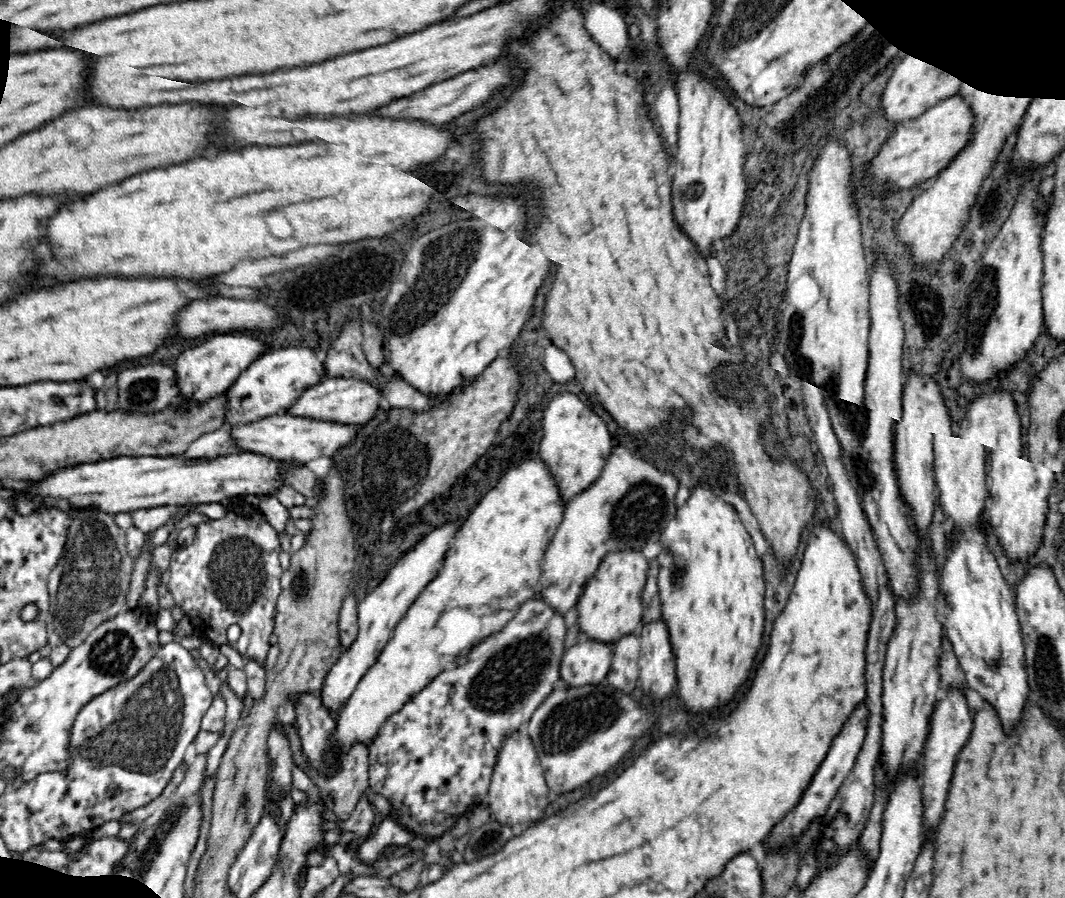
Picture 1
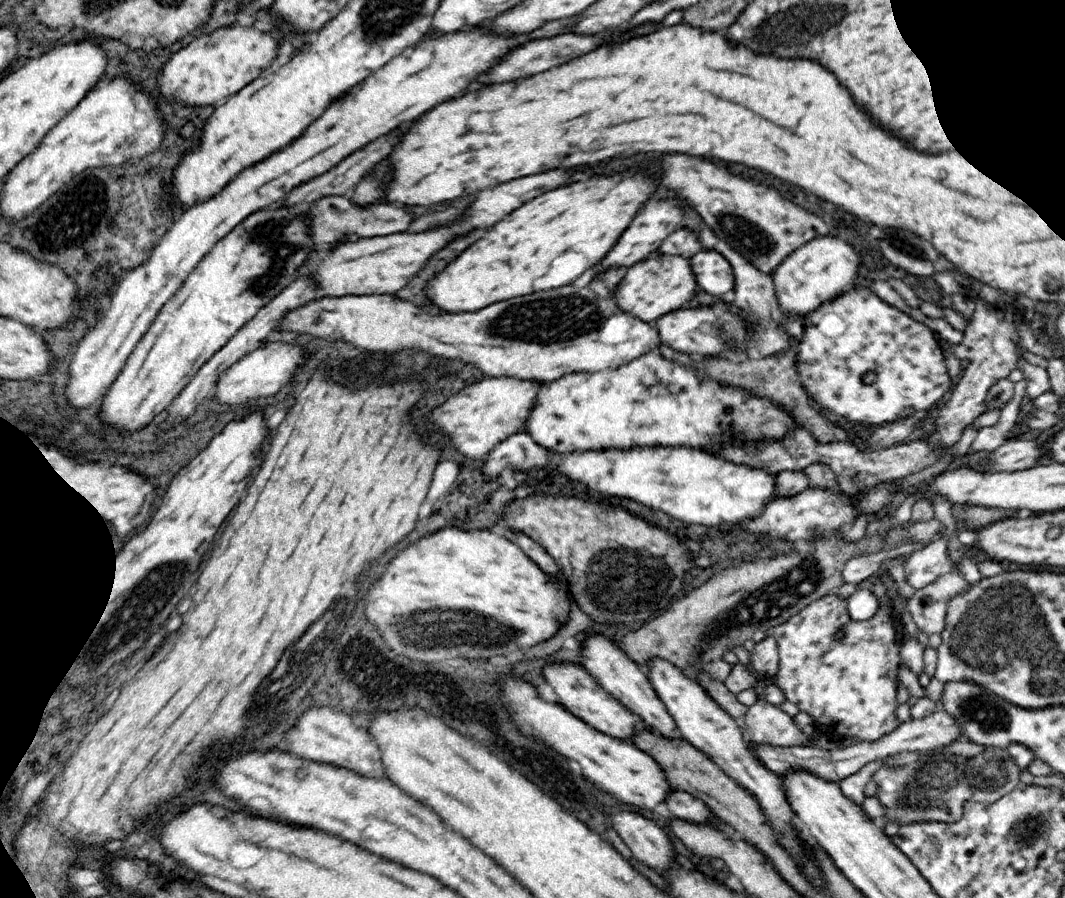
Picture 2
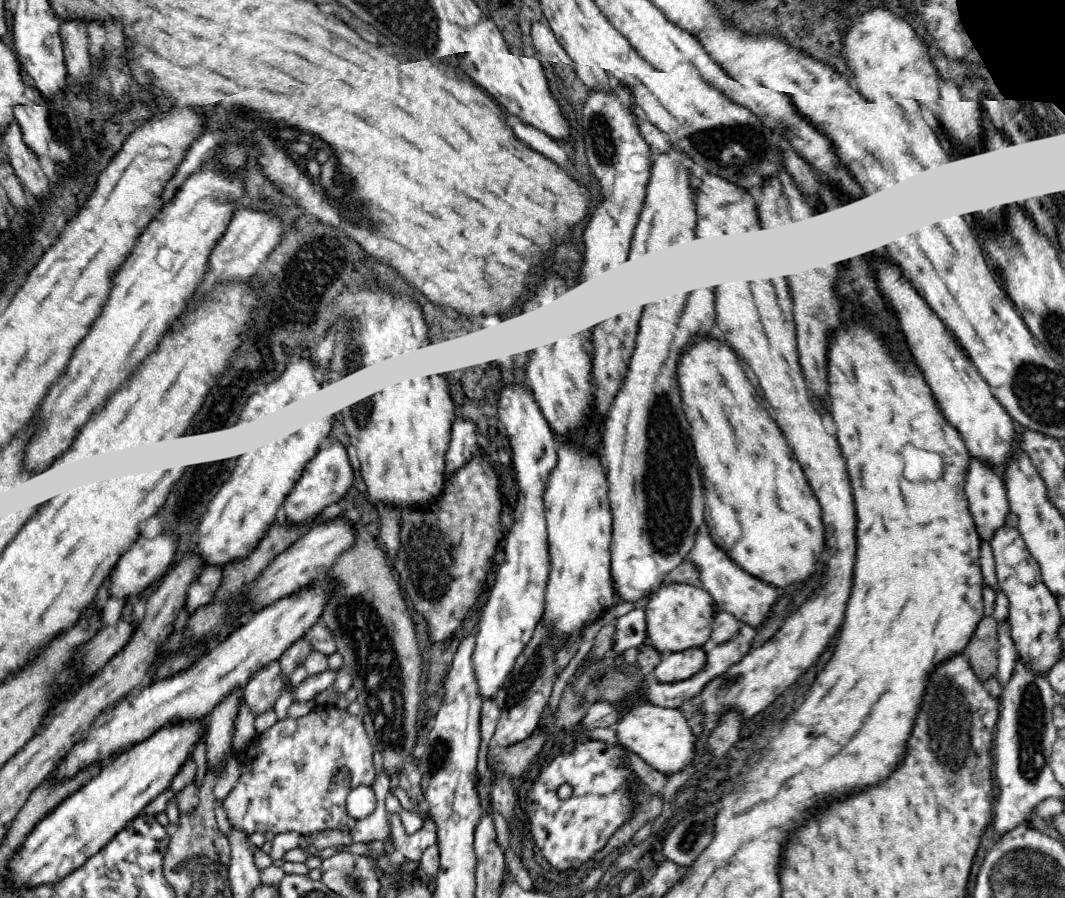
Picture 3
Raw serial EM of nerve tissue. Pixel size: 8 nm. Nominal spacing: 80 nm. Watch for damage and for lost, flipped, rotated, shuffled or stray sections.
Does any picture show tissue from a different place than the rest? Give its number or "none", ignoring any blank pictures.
none

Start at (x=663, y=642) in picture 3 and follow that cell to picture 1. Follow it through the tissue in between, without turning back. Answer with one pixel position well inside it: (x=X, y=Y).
(x=609, y=605)

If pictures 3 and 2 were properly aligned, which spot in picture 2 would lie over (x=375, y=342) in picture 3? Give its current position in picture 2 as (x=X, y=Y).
(x=441, y=601)

